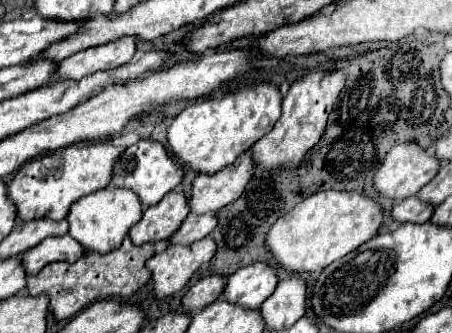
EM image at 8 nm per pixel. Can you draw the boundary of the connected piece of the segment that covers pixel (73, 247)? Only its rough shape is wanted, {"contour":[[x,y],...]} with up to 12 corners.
{"contour":[[52,236],[22,254],[28,276],[46,264],[76,262],[84,248],[72,236]]}

